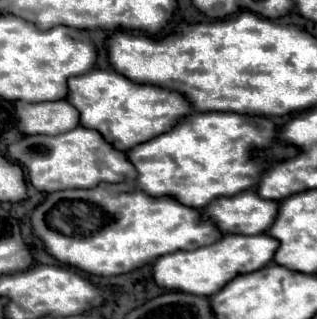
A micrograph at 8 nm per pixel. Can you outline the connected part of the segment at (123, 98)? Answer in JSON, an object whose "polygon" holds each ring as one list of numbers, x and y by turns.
{"polygon":[[93,69,89,73,71,77,67,81,67,87,69,91,65,99,79,111,81,125,85,129,99,131,103,139,119,151,127,151,161,133,167,133,191,111,189,101,181,93,155,85,133,83,127,77,109,69]]}

